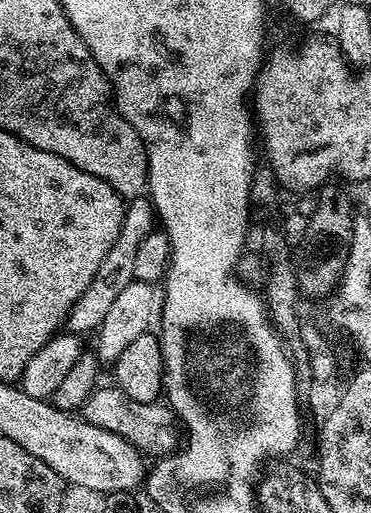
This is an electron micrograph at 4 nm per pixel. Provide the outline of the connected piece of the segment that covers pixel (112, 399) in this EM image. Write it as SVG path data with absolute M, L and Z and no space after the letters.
M115 385L96 388L83 405L81 415L84 420L93 423L94 426L121 435L149 457L150 455L153 455L152 457L167 456L178 448L181 439L178 418L169 405L161 401L141 403L140 400L125 396Z

